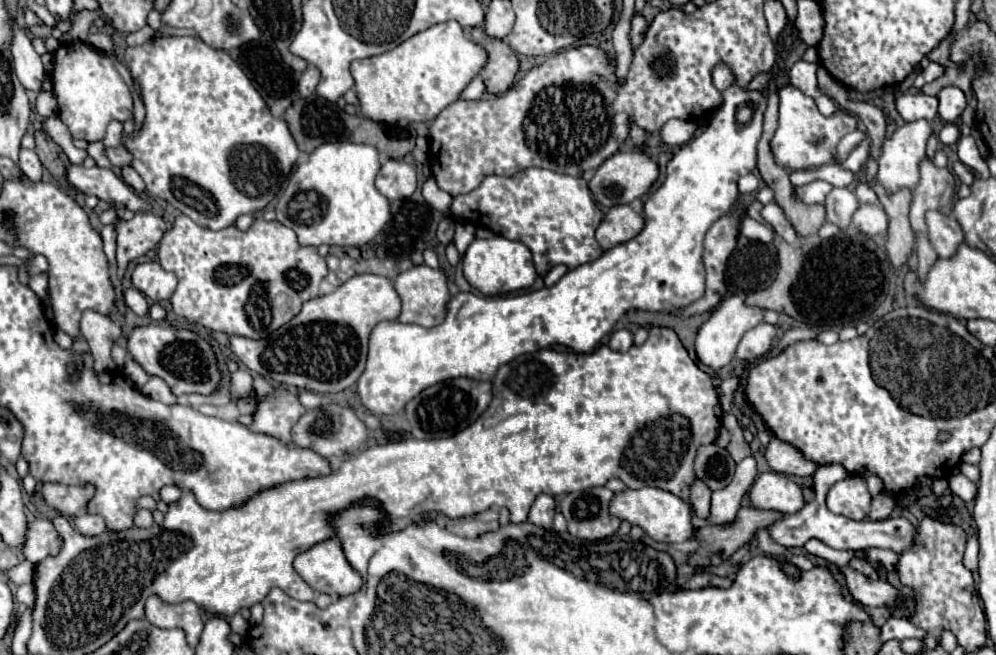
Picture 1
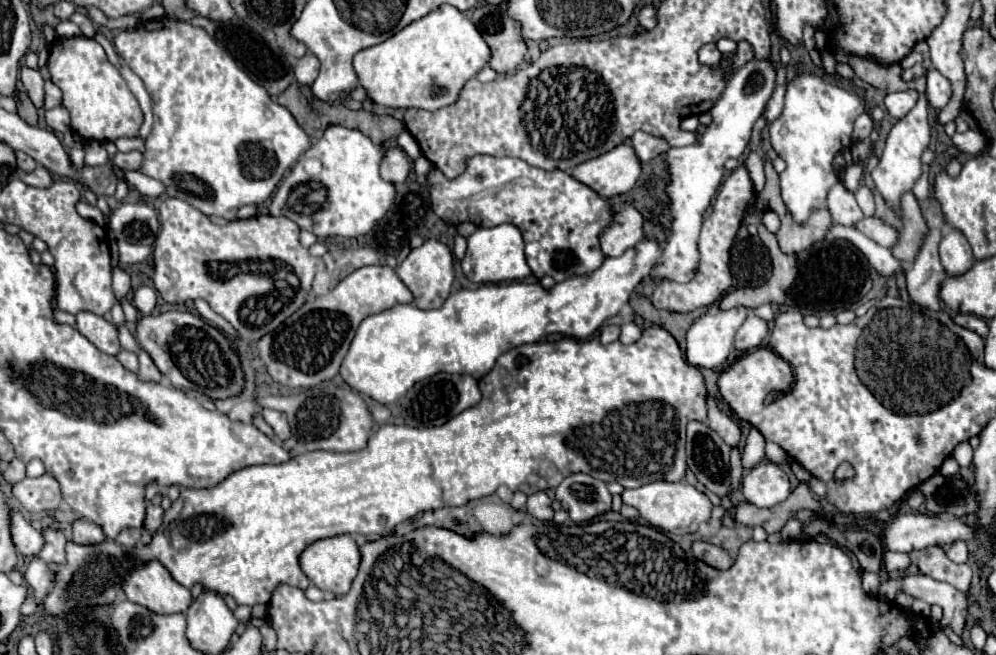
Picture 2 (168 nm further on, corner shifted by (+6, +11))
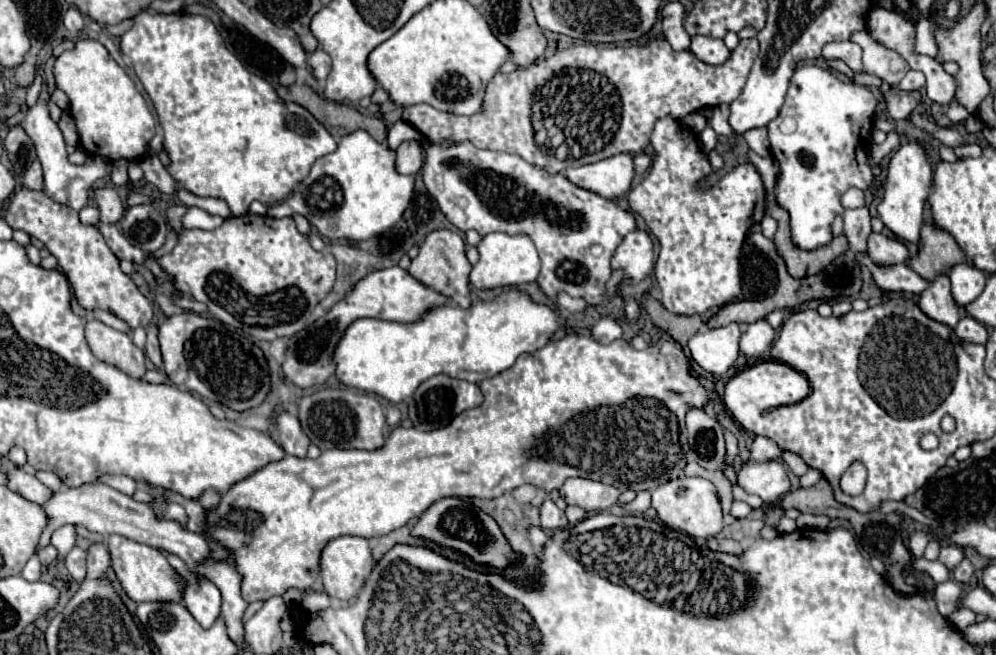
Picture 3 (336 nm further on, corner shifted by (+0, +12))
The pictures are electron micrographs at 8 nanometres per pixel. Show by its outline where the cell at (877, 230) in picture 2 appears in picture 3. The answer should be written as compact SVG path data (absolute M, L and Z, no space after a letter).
M885 234L869 236L869 258L879 266L905 264L909 260L909 250L901 240L895 240Z

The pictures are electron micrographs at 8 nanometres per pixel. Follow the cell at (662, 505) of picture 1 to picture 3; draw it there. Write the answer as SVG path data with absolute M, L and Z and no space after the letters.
M677 478L669 480L653 492L651 504L659 518L673 530L679 530L691 538L711 538L723 530L723 512L717 498L717 488L705 478Z

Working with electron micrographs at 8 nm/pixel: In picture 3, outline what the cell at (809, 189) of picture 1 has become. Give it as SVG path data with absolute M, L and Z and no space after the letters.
M801 66L791 78L791 86L785 98L785 104L779 110L779 116L767 124L771 156L779 164L779 178L775 188L775 198L779 206L789 212L791 218L791 240L801 250L817 250L827 246L833 238L831 224L837 216L843 216L841 196L849 188L867 190L873 182L871 166L867 164L867 150L871 138L871 118L875 116L877 100L865 86L853 82L841 82L829 70L819 66Z

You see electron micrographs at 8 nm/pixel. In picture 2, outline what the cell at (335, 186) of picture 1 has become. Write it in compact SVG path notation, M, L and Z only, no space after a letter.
M329 125L319 141L309 147L299 161L291 167L287 177L279 183L275 197L269 205L271 215L283 215L291 221L295 221L301 229L307 229L315 233L319 240L325 240L335 235L341 237L359 237L369 233L375 227L375 223L389 211L395 199L395 187L379 177L379 161L381 151L371 143L369 137L365 137L357 129L347 129L341 125Z

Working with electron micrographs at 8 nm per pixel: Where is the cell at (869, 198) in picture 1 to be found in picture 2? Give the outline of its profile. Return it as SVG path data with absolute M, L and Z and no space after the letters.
M861 185L861 187L855 191L855 197L857 197L857 203L859 203L859 207L863 209L863 213L865 213L865 215L873 215L875 207L873 207L873 193L871 193L871 189L869 189L867 185Z

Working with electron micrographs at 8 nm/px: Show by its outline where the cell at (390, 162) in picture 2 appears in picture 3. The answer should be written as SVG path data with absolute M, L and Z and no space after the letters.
M403 142L397 148L397 170L401 174L417 174L423 166L423 148L419 142Z

